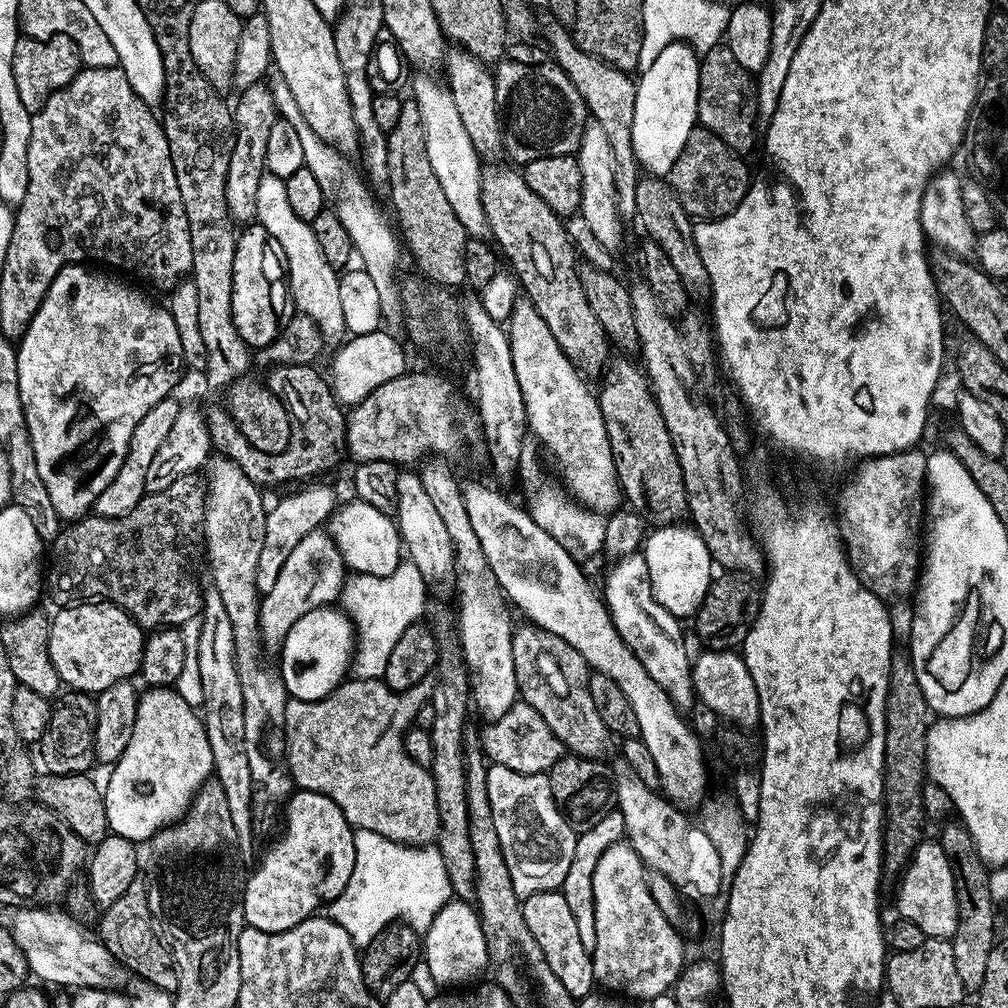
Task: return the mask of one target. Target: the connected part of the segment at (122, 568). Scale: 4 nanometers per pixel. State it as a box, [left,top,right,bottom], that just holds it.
[46,475,206,630]

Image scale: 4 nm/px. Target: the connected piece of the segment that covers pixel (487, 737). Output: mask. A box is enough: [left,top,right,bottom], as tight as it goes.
[479,702,566,774]

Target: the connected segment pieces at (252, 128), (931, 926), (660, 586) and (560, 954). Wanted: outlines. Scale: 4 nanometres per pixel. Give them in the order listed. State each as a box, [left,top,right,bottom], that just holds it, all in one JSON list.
[[226,83,278,222],[896,839,958,940],[642,523,714,618],[523,891,596,998]]

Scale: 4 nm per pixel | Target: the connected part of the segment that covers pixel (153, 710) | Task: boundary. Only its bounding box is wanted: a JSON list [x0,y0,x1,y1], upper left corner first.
[102,686,214,842]

